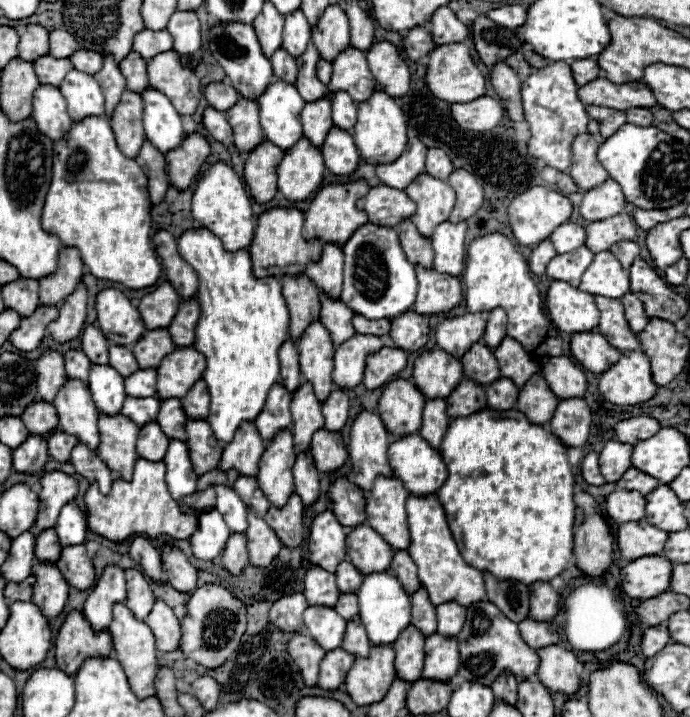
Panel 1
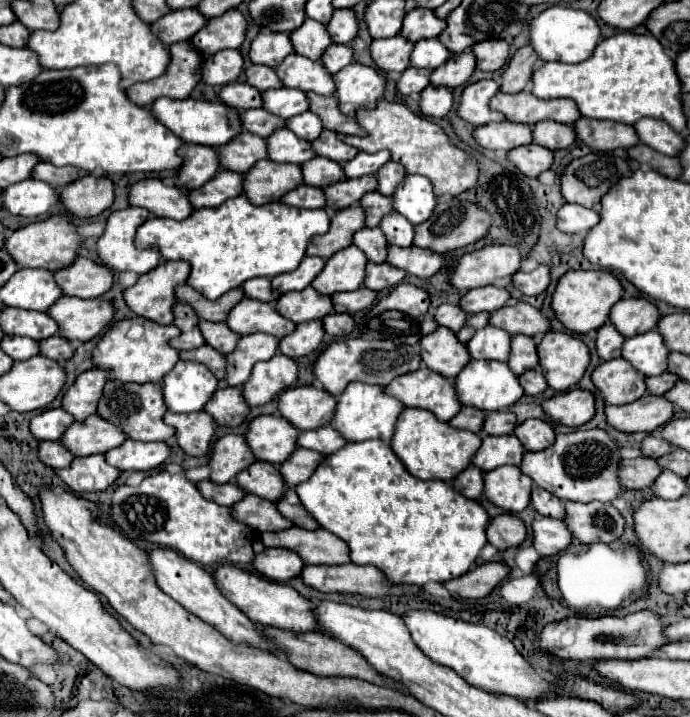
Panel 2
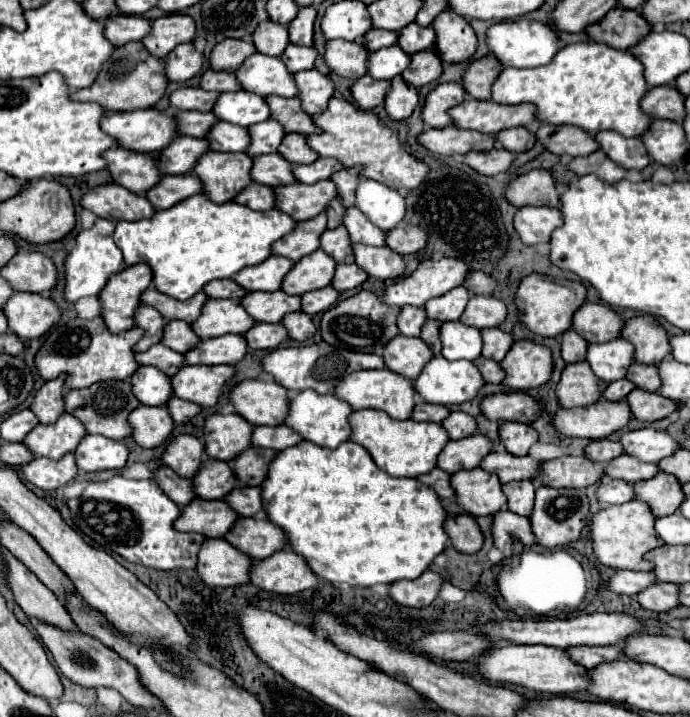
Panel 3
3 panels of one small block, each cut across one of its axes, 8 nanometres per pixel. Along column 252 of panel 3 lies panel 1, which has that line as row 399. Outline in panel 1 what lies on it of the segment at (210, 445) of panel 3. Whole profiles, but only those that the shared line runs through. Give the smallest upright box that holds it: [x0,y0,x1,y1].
[412,350,462,400]

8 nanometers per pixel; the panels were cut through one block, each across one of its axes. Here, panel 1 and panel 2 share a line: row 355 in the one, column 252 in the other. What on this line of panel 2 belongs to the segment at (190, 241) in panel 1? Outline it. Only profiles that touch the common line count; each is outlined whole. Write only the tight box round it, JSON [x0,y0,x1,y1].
[136,194,330,300]

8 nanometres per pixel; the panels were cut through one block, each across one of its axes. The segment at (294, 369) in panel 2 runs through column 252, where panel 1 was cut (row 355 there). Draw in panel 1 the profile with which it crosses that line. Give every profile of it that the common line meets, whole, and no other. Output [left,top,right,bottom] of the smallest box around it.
[364,346,406,390]

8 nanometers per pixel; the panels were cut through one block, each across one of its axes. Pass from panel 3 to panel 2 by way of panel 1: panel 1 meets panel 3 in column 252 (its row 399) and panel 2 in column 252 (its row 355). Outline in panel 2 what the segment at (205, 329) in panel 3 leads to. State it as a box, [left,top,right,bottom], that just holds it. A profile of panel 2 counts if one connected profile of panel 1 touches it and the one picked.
[226,298,296,338]

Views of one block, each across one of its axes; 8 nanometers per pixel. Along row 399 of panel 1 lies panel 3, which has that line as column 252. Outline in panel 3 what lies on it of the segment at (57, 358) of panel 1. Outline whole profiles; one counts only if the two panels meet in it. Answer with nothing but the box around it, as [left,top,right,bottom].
[210,38,256,70]

